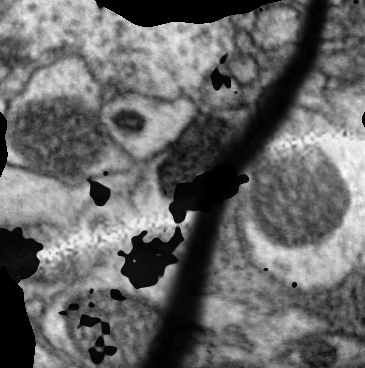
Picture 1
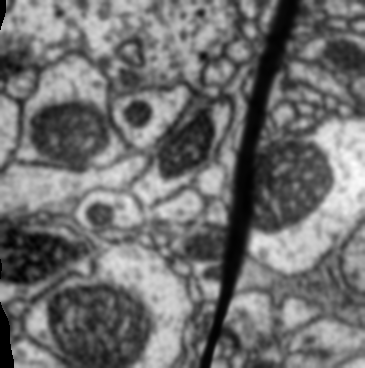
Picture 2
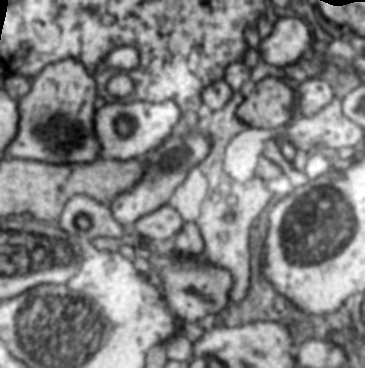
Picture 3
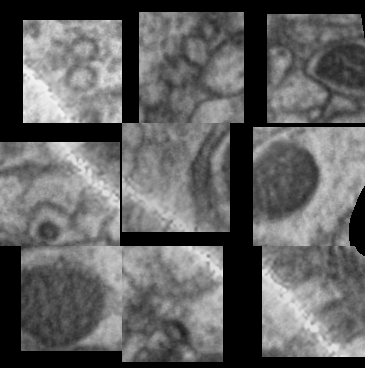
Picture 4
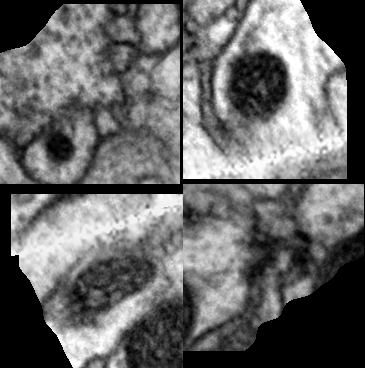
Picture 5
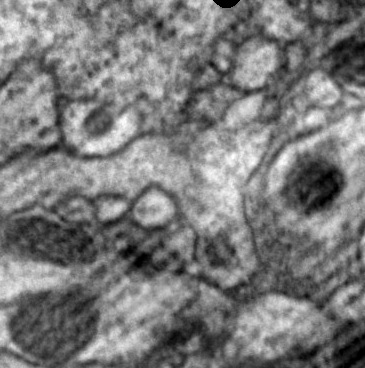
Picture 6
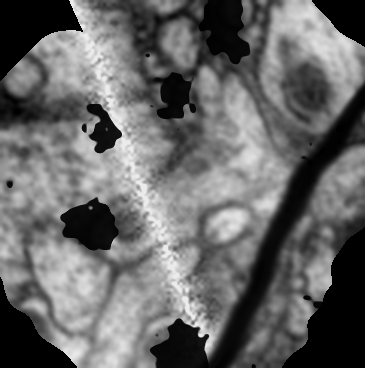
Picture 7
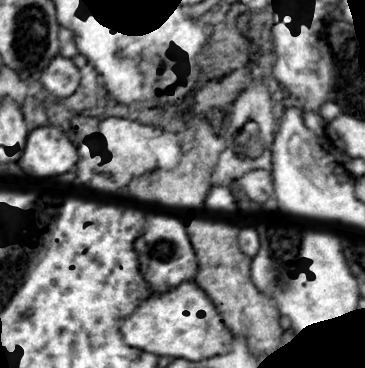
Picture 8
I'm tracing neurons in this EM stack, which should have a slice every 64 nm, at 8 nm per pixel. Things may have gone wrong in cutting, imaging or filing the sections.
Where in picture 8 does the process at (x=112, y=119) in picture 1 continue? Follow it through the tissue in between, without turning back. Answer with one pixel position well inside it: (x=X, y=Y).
(x=168, y=261)

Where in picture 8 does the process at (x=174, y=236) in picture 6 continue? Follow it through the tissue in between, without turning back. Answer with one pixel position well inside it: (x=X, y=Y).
(x=260, y=185)

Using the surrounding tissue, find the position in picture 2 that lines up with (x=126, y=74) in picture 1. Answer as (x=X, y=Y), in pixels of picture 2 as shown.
(x=135, y=65)

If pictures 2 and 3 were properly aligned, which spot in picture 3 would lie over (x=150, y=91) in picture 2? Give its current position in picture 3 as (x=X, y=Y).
(x=140, y=101)

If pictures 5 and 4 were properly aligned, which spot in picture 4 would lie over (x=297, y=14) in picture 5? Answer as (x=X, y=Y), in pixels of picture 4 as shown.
(x=355, y=141)

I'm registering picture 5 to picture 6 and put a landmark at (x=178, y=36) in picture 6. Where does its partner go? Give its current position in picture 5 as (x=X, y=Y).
(x=81, y=37)

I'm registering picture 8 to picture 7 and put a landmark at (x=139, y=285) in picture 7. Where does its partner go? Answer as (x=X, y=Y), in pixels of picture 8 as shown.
(x=216, y=266)

